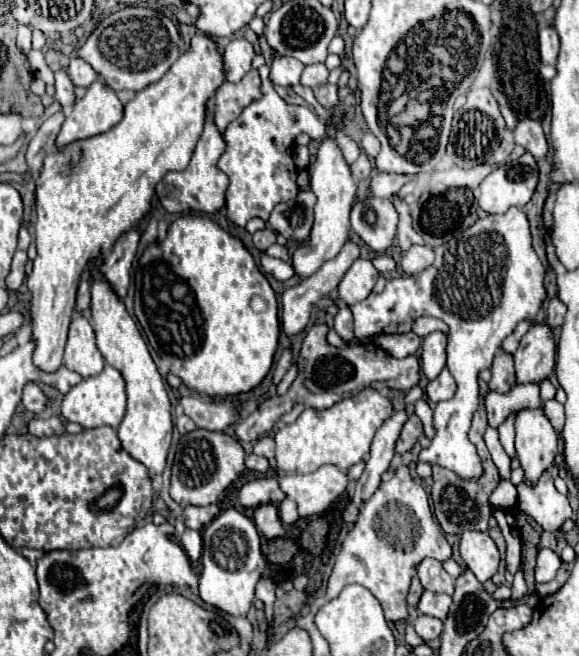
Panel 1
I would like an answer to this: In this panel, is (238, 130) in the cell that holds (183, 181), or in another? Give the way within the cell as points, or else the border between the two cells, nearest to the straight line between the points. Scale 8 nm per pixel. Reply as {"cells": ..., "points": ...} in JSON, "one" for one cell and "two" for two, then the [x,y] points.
{"cells":"two","points":[[222,132],[223,139],[225,140],[225,150],[217,163],[217,167],[229,178],[229,188],[226,192],[226,208]]}

